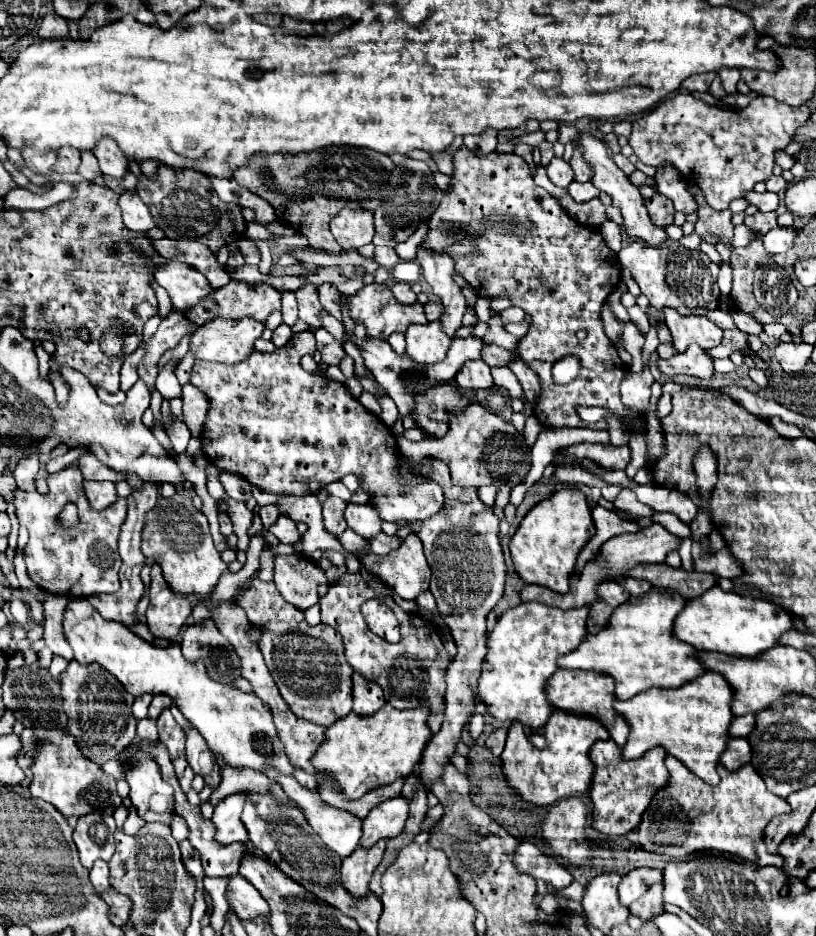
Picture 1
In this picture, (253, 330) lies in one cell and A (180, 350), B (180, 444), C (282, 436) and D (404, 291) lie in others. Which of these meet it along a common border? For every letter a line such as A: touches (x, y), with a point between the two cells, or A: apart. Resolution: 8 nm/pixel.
A: touches (190, 340)
B: apart
C: touches (224, 362)
D: apart

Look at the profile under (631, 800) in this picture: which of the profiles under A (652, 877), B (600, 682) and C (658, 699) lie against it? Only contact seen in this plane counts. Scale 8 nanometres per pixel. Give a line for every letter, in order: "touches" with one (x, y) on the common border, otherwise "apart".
A: apart
B: touches (615, 743)
C: touches (642, 754)

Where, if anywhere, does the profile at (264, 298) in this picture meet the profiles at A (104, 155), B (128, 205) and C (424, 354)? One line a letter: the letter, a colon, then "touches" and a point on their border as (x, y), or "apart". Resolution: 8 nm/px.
A: apart
B: apart
C: apart

